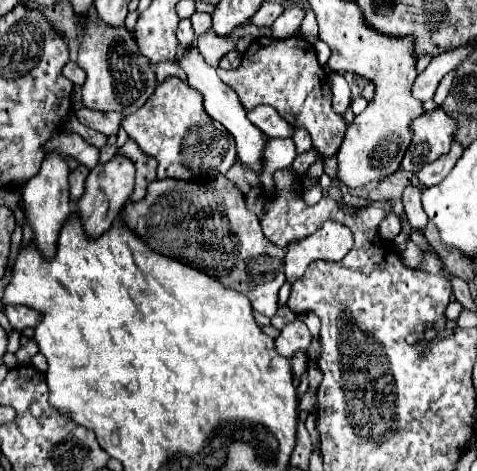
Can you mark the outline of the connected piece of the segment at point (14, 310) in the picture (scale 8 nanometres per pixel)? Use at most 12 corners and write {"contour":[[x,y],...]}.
{"contour":[[5,306],[15,330],[35,328],[41,312],[29,306]]}

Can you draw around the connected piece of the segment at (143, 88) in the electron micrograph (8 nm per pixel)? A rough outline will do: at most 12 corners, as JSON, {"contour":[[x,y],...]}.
{"contour":[[87,18],[83,106],[139,110],[153,66],[127,28]]}

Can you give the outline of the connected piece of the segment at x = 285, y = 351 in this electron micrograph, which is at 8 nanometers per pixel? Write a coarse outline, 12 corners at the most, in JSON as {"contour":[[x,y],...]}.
{"contour":[[293,320],[275,340],[275,350],[285,358],[307,352],[311,332]]}

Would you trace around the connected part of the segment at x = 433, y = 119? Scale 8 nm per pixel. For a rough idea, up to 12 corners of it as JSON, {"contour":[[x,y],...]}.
{"contour":[[437,108],[415,118],[401,166],[419,172],[449,152],[457,122]]}

